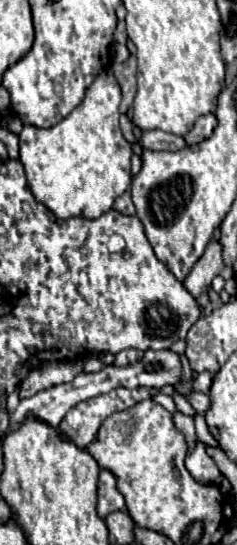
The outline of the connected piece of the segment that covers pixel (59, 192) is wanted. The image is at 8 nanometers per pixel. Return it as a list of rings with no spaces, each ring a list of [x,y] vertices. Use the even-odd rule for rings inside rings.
[[[102,70],[96,80],[88,86],[84,100],[56,126],[52,128],[38,128],[38,126],[24,126],[20,132],[20,162],[24,164],[28,184],[34,196],[56,216],[62,220],[84,216],[96,218],[108,212],[114,200],[126,192],[132,184],[130,174],[130,158],[132,148],[128,140],[120,132],[118,124],[118,106],[120,106],[120,84],[114,78],[112,70]]]

